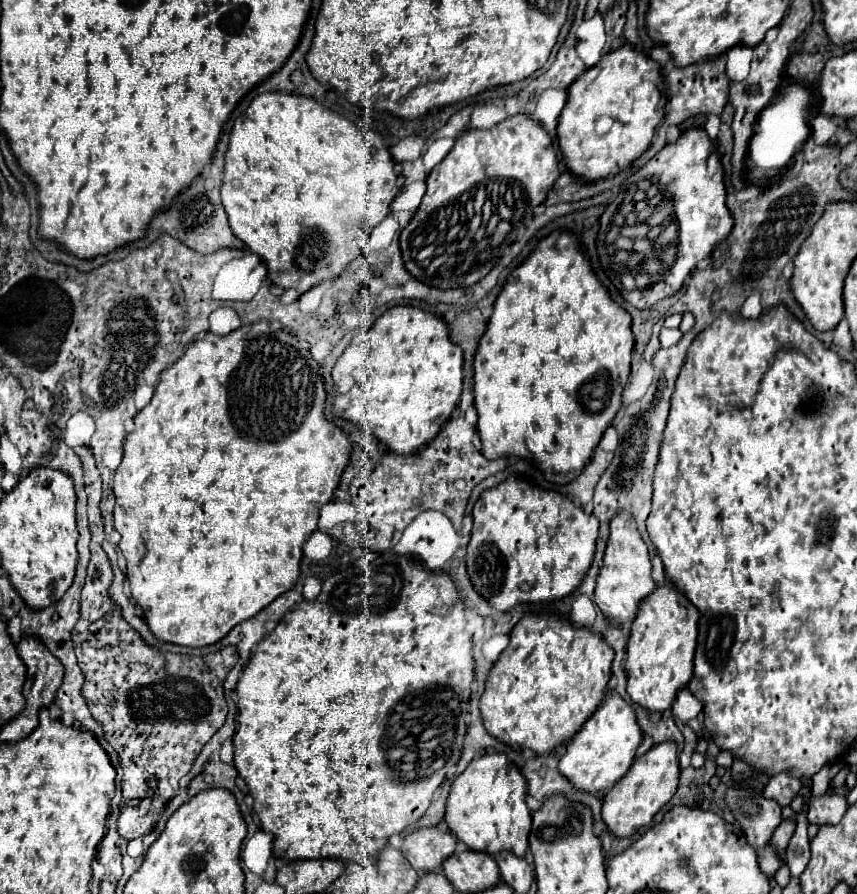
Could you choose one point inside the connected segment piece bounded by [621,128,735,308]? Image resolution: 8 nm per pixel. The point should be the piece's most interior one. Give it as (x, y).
(689, 171)

